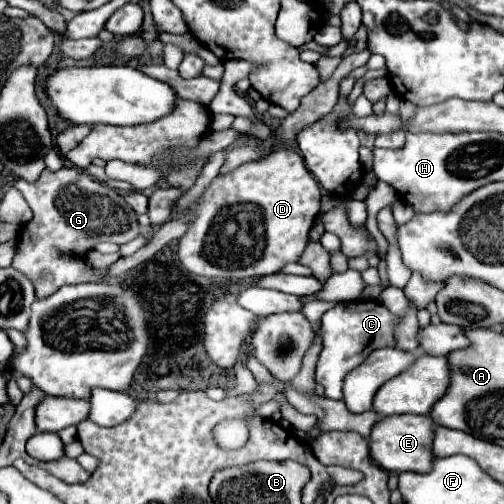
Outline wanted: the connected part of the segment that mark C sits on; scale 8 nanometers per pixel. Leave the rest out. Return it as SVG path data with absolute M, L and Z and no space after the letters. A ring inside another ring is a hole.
M341 302L321 318L321 340L323 350L315 368L315 382L323 386L325 396L331 400L343 400L343 378L351 368L359 366L373 350L395 346L395 328L399 320L383 304L363 302Z

